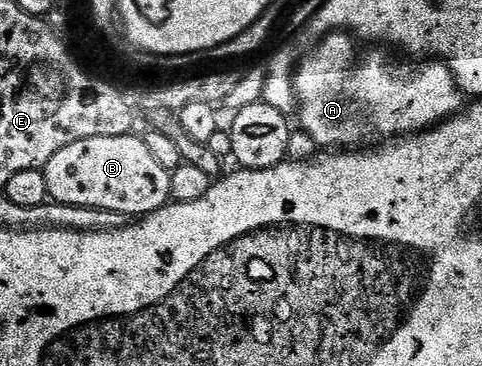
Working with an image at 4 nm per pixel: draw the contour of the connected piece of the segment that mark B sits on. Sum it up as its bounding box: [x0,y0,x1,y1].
[42,133,171,216]

